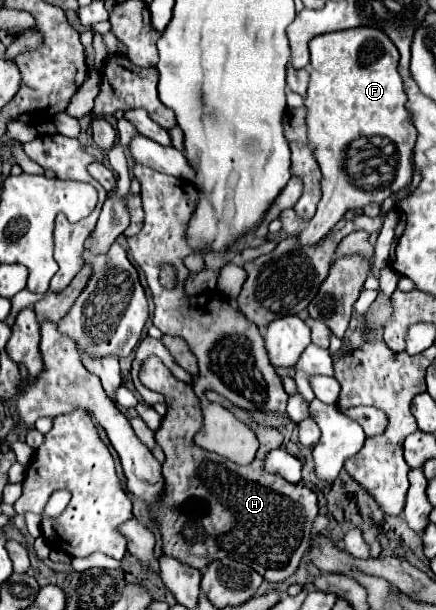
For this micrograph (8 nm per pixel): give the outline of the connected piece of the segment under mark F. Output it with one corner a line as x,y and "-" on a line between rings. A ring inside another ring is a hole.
355,27
349,31
335,31
315,37
309,43
311,51
311,81
309,91
305,99
307,107
307,127
309,127
309,139
315,147
315,157
319,161
321,173
323,173
323,197
319,201
317,213
311,217
307,227
297,235
299,245
315,245
327,233
337,225
339,219
343,219
345,211
355,207
365,207
367,203
383,203
393,193
401,191
413,175
409,155
415,147
417,129
413,125
413,115
409,115
407,109
407,95
403,89
403,79
397,71
399,65
399,51
395,43
381,31
373,27
-
353,155
381,155
381,183
377,187
371,187
371,191
357,187
349,173
349,159
355,159

